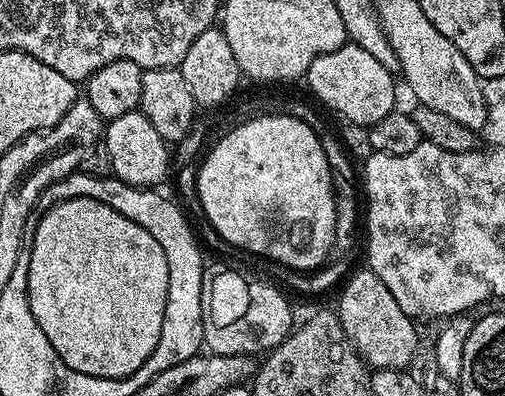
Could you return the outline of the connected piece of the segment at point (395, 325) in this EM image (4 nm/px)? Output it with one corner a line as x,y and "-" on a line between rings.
369,267
362,268
356,268
342,286
344,289
339,297
337,312
343,333
372,370
406,370
419,345
416,322
405,311
401,311
401,303
397,303
393,295
389,295
389,287
385,287
385,283
377,279
375,272

